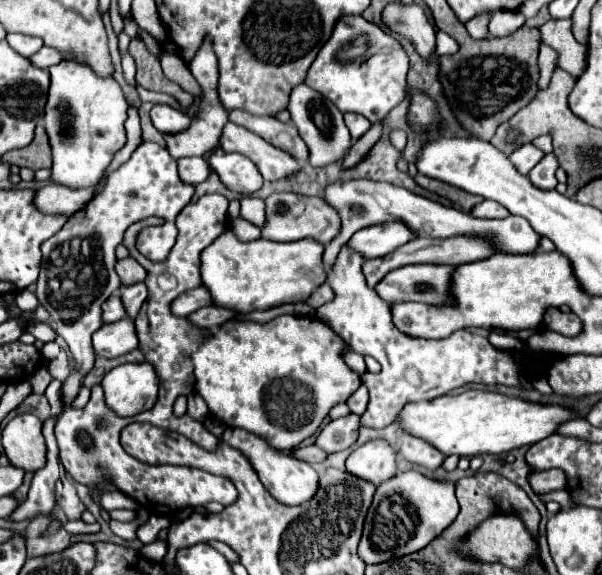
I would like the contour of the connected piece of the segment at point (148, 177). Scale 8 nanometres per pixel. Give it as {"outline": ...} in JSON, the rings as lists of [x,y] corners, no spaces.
{"outline":[[[143,142],[125,164],[105,178],[99,194],[95,194],[85,208],[71,214],[67,224],[41,246],[41,274],[35,294],[51,316],[49,326],[69,344],[75,358],[75,370],[71,370],[71,376],[63,382],[65,406],[77,396],[85,374],[95,364],[91,336],[103,326],[101,304],[121,286],[115,272],[115,248],[123,242],[125,230],[149,216],[173,222],[191,202],[193,192],[195,188],[191,184],[181,182],[177,162],[171,154],[159,144]]]}

